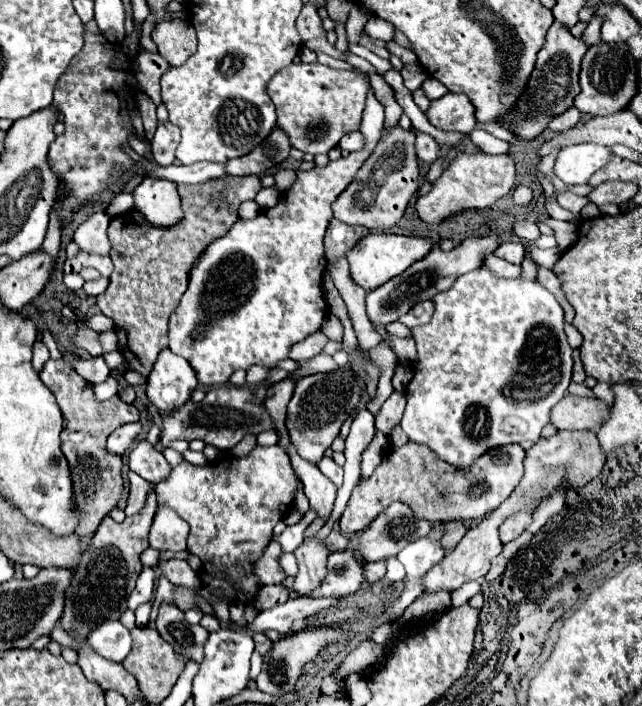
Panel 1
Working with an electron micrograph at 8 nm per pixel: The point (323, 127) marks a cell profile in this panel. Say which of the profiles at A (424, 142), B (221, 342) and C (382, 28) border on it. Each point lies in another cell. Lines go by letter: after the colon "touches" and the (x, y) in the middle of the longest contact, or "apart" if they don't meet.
A: apart
B: touches (363, 109)
C: apart

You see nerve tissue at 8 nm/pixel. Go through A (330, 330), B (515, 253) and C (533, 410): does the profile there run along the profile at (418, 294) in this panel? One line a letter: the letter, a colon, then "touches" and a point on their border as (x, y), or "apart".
A: apart
B: touches (509, 240)
C: touches (454, 281)

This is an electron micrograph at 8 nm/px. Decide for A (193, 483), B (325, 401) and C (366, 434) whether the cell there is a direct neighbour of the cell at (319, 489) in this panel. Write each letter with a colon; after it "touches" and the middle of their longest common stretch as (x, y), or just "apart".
A: touches (292, 467)
B: touches (300, 455)
C: touches (333, 504)

